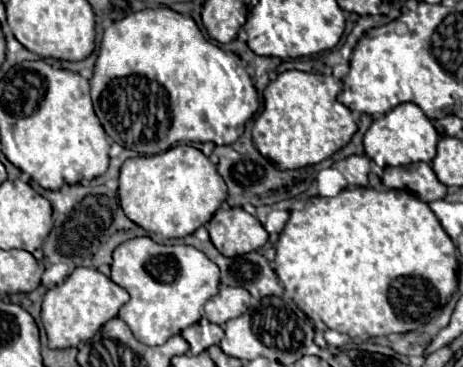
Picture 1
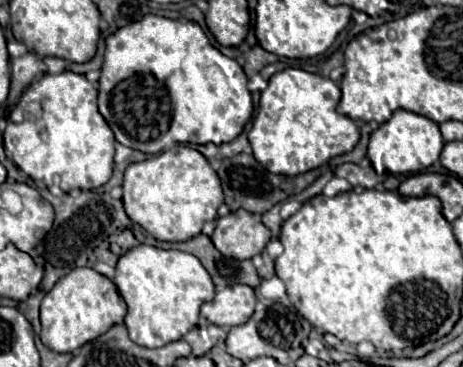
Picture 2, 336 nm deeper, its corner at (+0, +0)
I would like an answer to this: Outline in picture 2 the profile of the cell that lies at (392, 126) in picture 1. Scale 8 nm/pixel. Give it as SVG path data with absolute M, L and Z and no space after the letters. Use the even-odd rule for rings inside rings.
M397 109L387 123L379 125L379 129L371 133L367 157L373 169L377 171L377 175L385 175L385 171L391 175L411 175L411 173L421 173L427 167L431 167L439 159L443 145L445 141L435 121L423 115L405 111L405 109Z

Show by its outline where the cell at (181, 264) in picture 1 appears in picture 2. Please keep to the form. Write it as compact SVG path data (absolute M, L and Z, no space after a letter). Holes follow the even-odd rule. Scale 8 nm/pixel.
M137 245L119 259L113 283L129 309L125 317L129 337L141 347L163 347L181 339L197 325L199 307L215 295L213 281L195 255L149 245Z

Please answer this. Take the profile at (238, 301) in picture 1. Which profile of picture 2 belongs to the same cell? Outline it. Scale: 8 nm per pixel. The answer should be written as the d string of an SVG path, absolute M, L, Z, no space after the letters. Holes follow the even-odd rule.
M231 285L215 295L213 301L201 307L201 315L213 325L243 325L255 311L257 297L249 285Z

